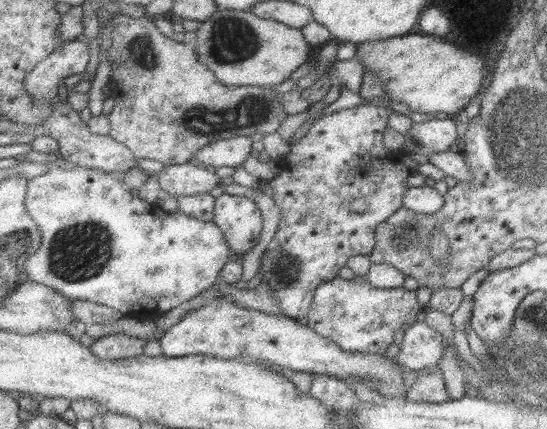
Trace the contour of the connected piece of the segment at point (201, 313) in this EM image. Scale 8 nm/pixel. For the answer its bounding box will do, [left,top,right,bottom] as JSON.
[158,296,407,397]

